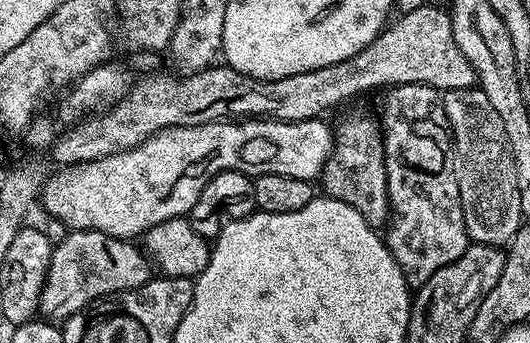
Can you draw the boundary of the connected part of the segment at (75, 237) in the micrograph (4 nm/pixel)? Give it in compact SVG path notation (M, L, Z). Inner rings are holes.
M76 229L65 235L67 237L59 245L57 242L50 250L50 266L46 272L46 282L38 304L39 314L45 320L51 323L65 323L81 309L88 309L91 305L124 293L128 289L138 289L151 280L152 266L146 260L145 252L137 244L121 237L109 237L108 234L95 229Z

